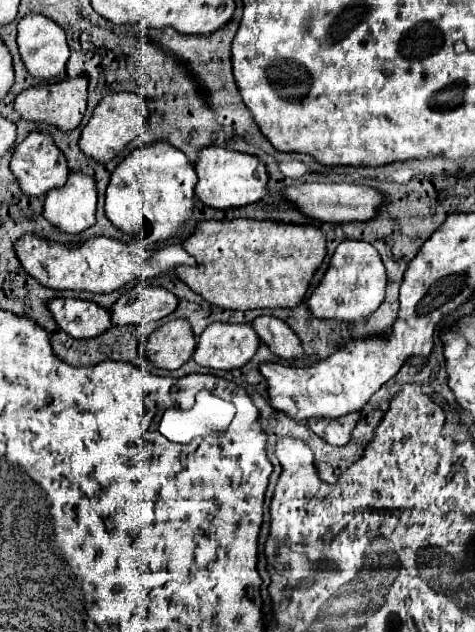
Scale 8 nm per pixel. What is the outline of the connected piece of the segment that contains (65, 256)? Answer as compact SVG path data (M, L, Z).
M23 236L17 244L17 258L21 260L27 274L39 280L47 288L55 290L87 290L93 294L109 294L119 290L137 278L153 278L165 272L173 272L177 266L195 266L195 258L189 256L181 246L169 246L163 250L145 250L141 244L123 244L113 238L93 238L77 248L47 242L37 236Z

